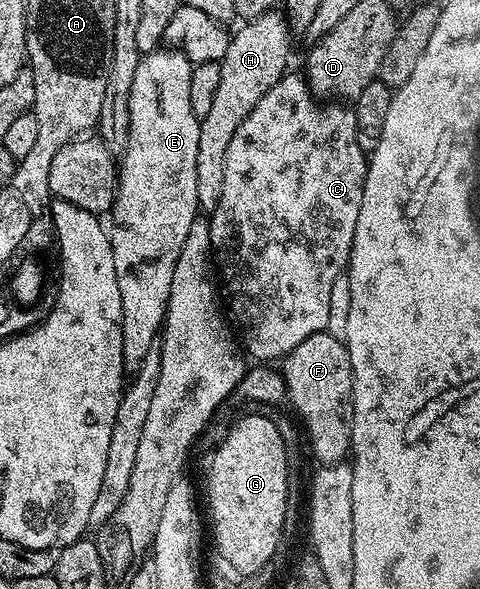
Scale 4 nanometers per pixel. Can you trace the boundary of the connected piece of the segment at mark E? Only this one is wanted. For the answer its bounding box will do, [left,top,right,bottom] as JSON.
[111,46,199,370]

